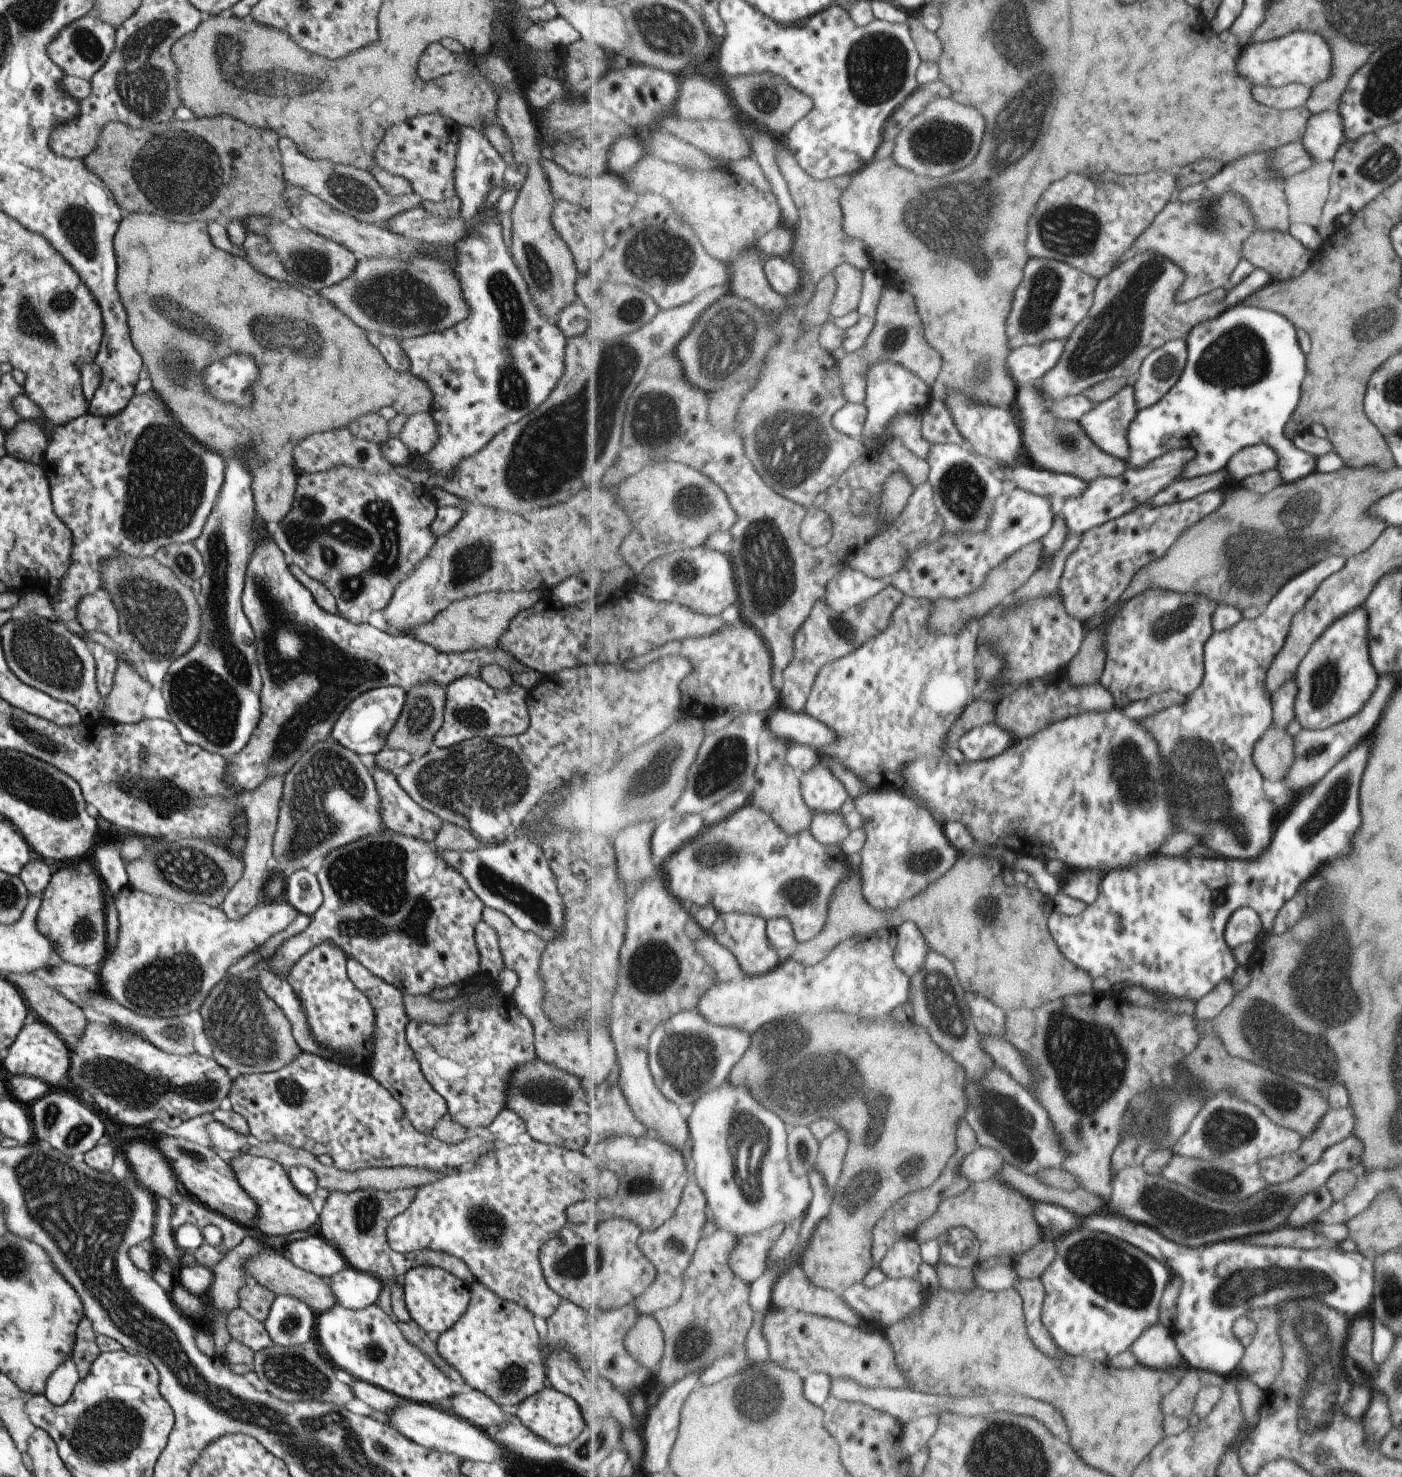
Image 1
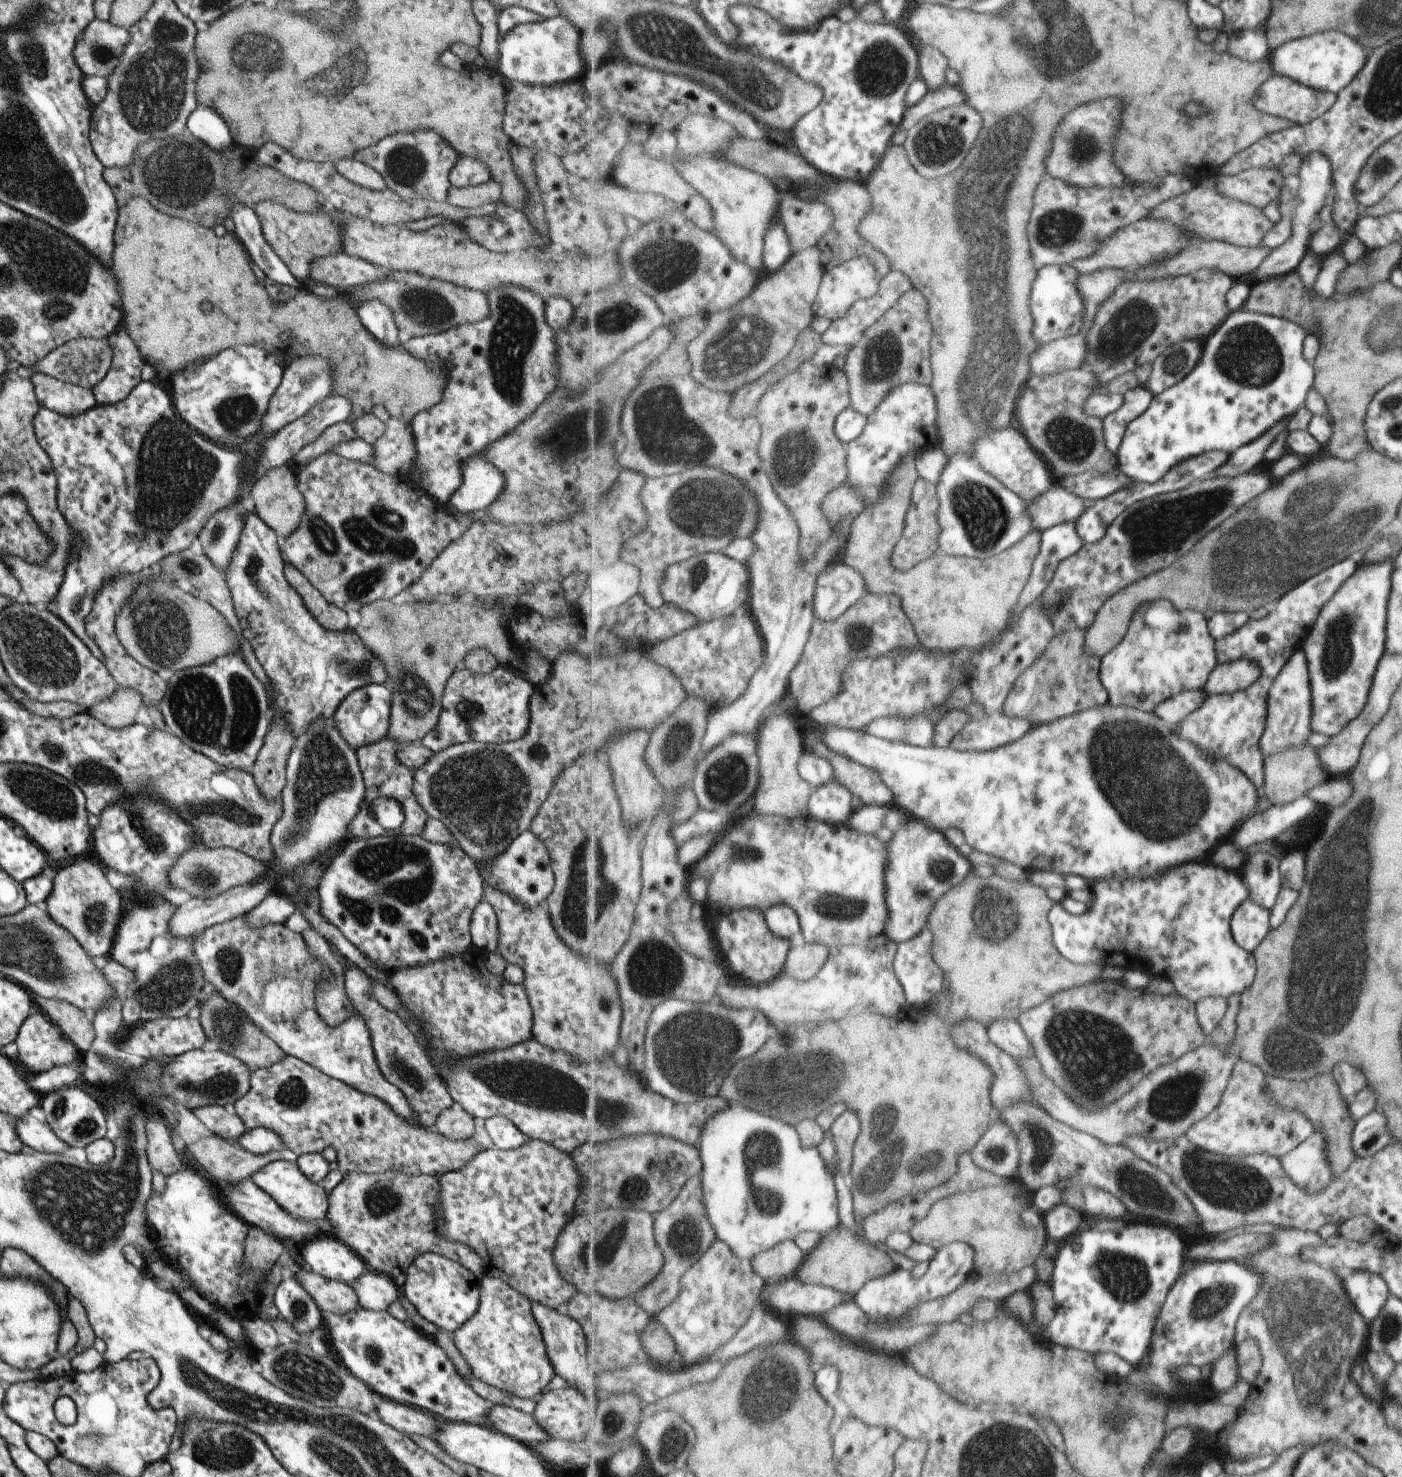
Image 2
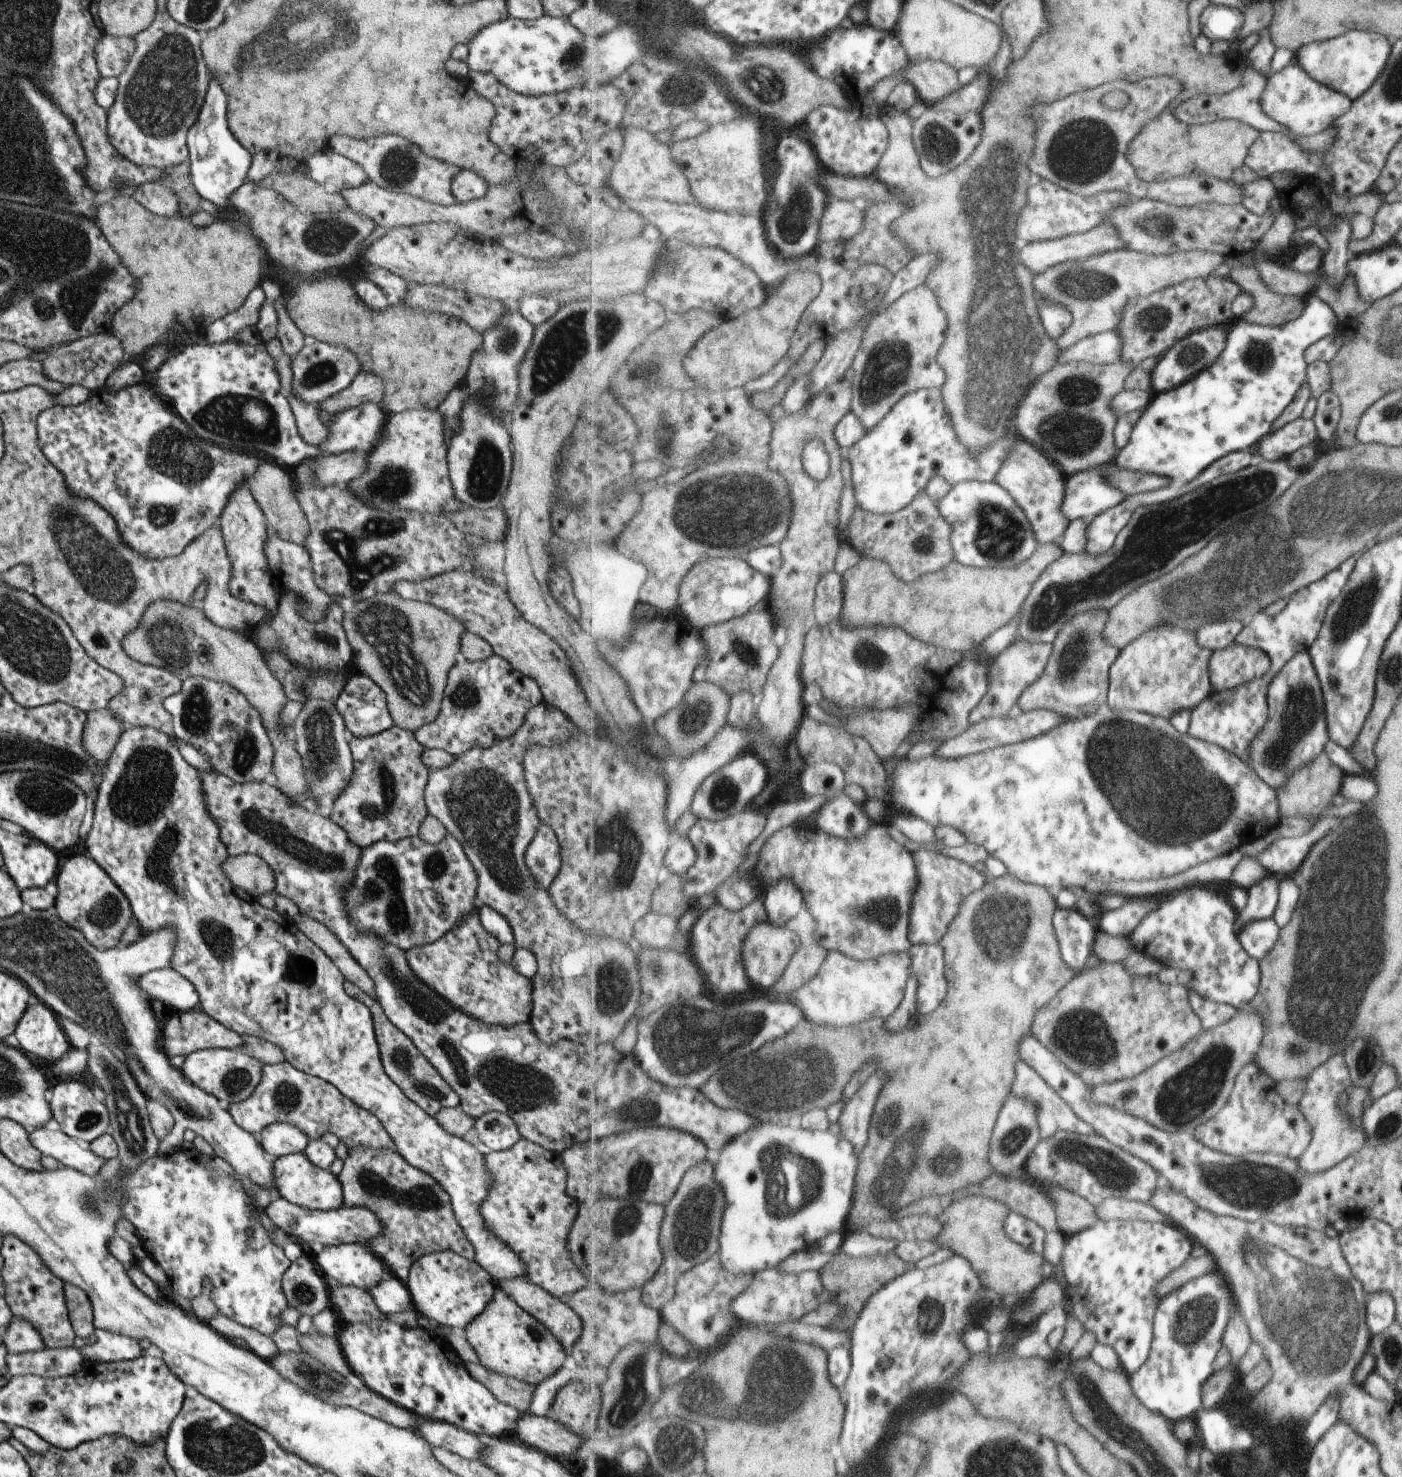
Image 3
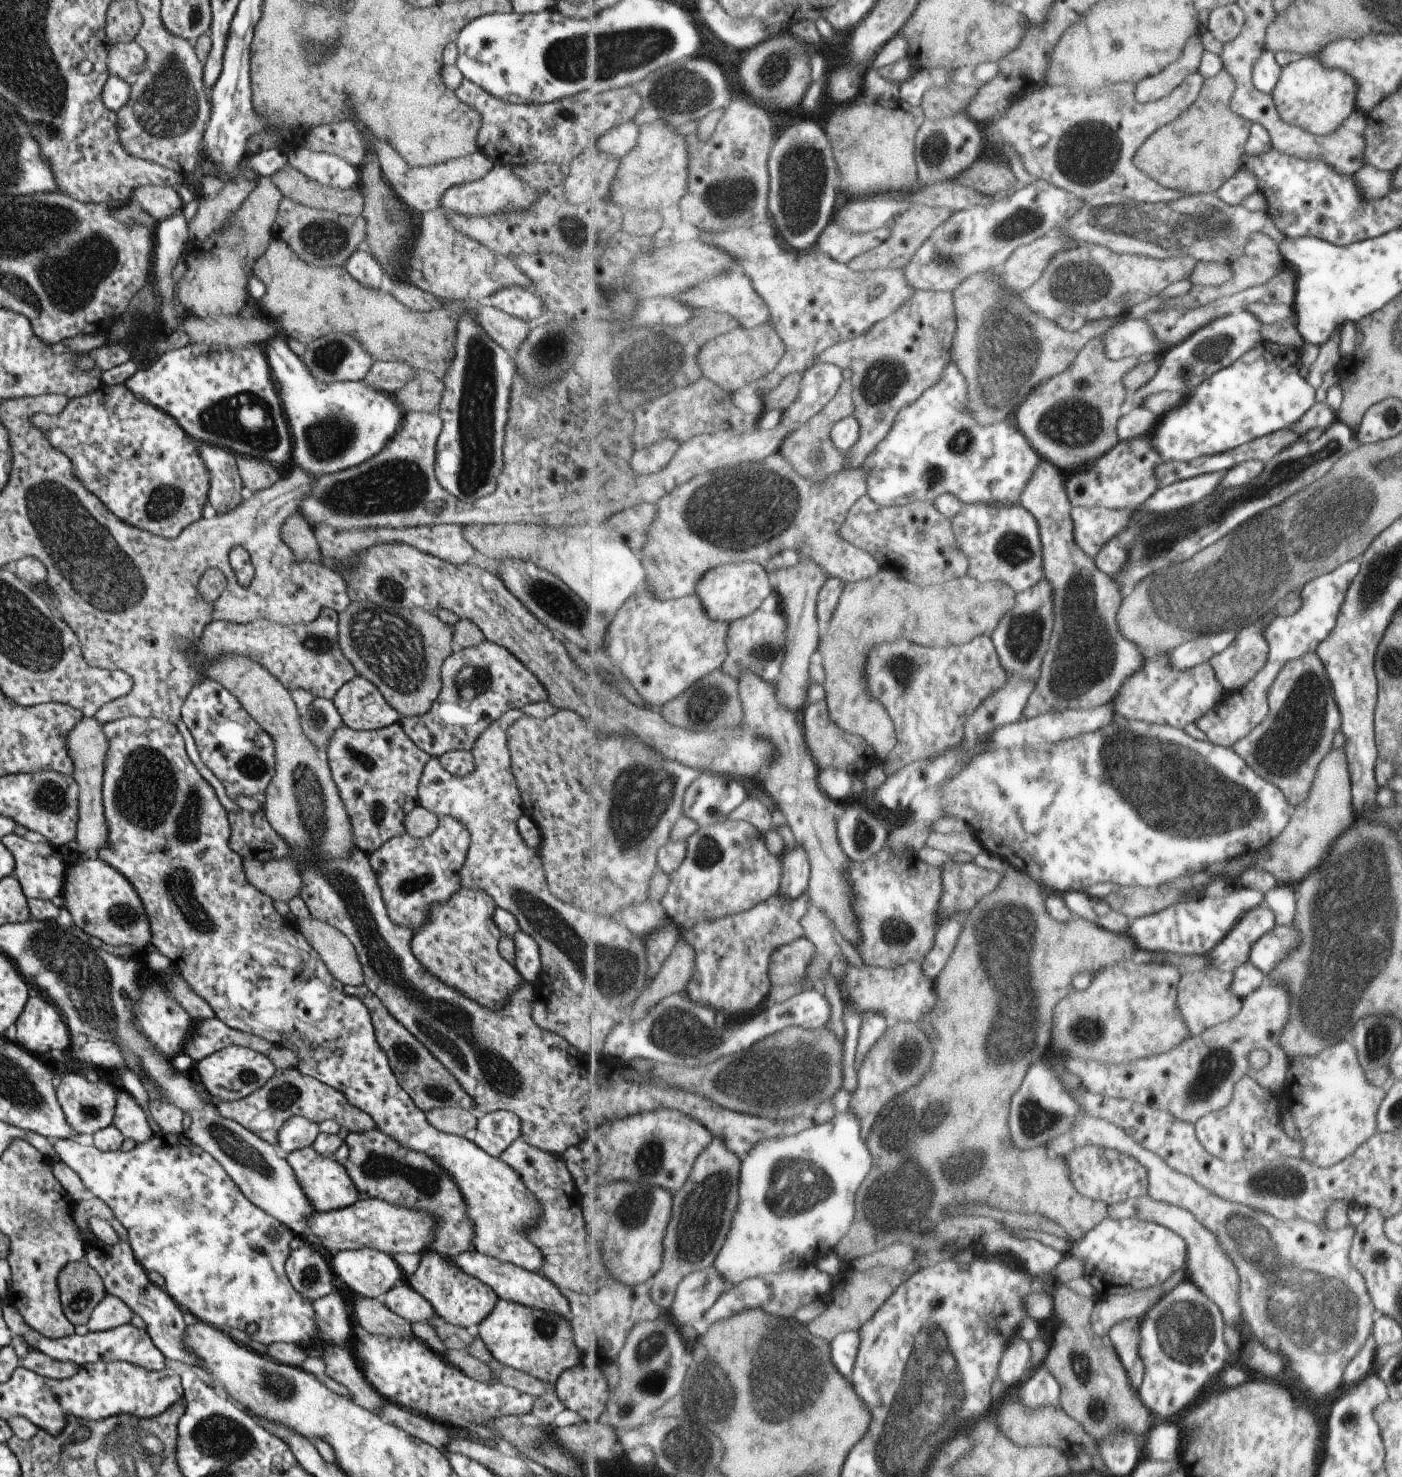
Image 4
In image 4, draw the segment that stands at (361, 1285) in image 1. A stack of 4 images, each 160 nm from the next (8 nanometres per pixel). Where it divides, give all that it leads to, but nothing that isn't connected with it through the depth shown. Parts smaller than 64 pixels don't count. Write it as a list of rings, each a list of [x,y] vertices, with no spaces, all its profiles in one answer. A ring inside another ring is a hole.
[[[399,1279],[386,1293],[383,1302],[393,1314],[406,1320],[408,1323],[415,1321],[428,1322],[430,1318],[436,1315],[422,1296],[419,1296],[406,1282],[405,1279]]]

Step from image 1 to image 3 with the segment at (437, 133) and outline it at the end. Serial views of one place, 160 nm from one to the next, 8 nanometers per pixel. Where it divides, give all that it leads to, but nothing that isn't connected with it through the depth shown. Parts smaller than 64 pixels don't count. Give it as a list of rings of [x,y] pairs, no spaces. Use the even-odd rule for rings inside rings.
[[[332,136],[327,149],[360,164],[369,182],[376,187],[405,193],[436,205],[453,205],[455,200],[450,191],[453,176],[460,168],[427,156],[421,149],[401,136],[377,136],[369,140],[351,140],[347,136]]]

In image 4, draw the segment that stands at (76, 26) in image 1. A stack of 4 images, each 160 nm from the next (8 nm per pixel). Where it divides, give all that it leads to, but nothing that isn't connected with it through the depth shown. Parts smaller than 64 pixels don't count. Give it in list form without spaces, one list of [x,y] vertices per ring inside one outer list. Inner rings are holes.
[[[133,39],[129,42],[112,44],[107,53],[107,74],[123,80],[132,80],[139,69],[142,69],[144,58],[143,49]]]

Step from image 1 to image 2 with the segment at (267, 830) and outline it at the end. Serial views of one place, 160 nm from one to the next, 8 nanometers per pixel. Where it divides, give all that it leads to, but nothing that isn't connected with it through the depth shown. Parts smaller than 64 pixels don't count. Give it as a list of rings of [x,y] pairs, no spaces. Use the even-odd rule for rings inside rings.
[[[278,715],[271,717],[271,724],[252,762],[250,774],[259,794],[266,801],[280,802],[279,795],[286,783],[286,760],[293,744],[294,738],[286,730],[284,721]]]

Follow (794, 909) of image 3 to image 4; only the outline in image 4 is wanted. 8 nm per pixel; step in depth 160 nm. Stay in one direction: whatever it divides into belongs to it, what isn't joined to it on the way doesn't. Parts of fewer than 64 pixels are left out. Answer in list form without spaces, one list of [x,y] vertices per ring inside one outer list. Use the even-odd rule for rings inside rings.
[[[798,844],[795,850],[783,852],[781,859],[783,876],[778,894],[787,900],[798,899],[805,895],[810,885],[810,858],[802,845]]]

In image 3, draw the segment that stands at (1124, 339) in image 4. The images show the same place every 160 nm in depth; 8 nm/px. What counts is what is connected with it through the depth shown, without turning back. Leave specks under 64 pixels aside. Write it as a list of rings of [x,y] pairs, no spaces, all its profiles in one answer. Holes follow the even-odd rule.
[[[1116,330],[1091,335],[1070,347],[1061,349],[1057,364],[1086,362],[1106,365],[1118,363],[1122,360],[1123,343],[1122,337]]]

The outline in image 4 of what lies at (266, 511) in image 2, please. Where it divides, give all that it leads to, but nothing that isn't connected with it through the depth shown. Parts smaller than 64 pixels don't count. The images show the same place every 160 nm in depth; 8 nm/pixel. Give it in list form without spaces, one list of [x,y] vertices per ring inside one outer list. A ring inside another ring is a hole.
[[[235,455],[235,458],[242,486],[252,494],[266,489],[280,479],[275,466],[269,462],[245,455]],[[295,511],[283,520],[279,527],[279,539],[294,552],[294,559],[297,562],[301,559],[317,561],[320,558],[311,526],[299,511]]]

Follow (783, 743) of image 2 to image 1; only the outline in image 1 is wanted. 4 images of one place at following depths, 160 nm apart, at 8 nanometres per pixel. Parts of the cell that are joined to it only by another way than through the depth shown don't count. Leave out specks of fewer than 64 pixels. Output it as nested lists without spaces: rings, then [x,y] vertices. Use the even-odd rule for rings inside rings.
[[[769,735],[765,737],[758,750],[760,762],[756,772],[755,792],[751,794],[750,801],[770,813],[783,832],[798,835],[803,831],[809,831],[815,812],[804,799],[802,776],[794,774],[788,763],[787,751],[790,742],[769,737]]]

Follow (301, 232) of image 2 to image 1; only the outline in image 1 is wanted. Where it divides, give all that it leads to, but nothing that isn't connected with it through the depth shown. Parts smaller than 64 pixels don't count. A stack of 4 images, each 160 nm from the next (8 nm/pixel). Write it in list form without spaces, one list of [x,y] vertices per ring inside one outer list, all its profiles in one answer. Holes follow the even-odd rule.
[[[247,233],[239,247],[247,256],[247,262],[260,275],[266,276],[271,280],[283,280],[286,273],[276,259],[277,256],[265,237],[255,233]]]

